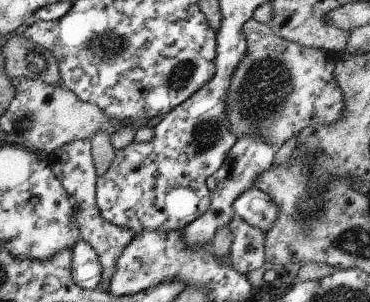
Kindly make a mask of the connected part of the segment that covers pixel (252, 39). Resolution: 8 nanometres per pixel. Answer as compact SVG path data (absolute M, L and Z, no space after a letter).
M251 19L243 25L247 52L233 71L226 96L226 115L229 128L236 140L247 135L258 135L278 150L289 138L311 125L332 123L344 109L343 95L334 75L336 55L332 52L307 48L278 37L269 25Z

